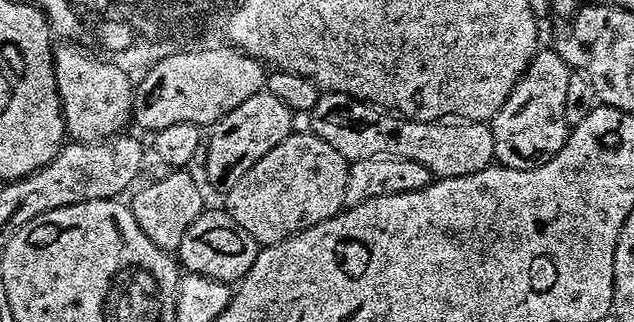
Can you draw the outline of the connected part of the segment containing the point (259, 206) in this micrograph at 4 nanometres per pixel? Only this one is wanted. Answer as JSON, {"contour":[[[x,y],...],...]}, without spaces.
{"contour":[[[314,134],[286,138],[254,170],[227,189],[229,216],[247,230],[261,246],[281,244],[299,232],[310,230],[346,208],[346,178],[350,161],[330,142],[322,142]]]}

